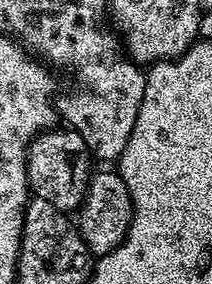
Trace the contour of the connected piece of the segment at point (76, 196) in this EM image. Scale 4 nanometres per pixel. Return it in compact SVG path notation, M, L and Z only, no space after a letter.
M53 128L43 134L37 134L29 144L28 163L26 164L28 189L35 197L54 204L54 208L65 212L76 212L83 203L84 195L88 193L88 179L94 173L94 162L86 148L86 140L82 140L82 136L78 136L78 132L74 132L70 128L60 129Z

